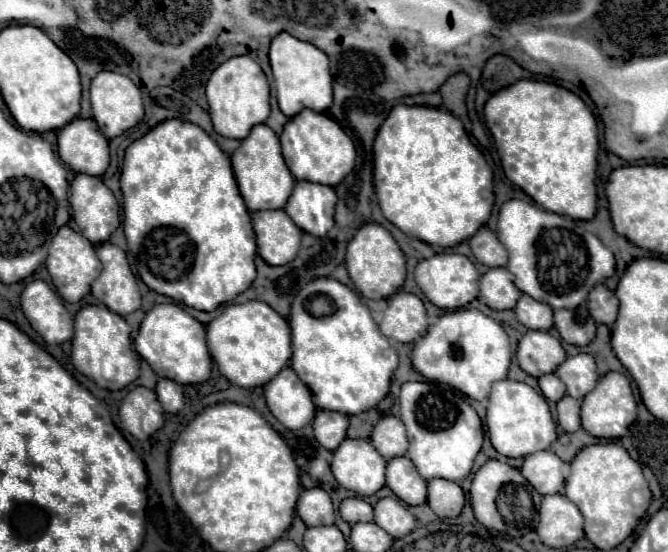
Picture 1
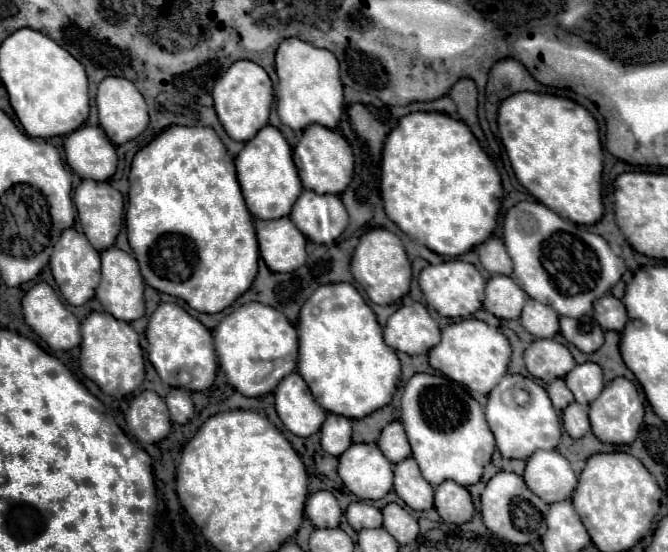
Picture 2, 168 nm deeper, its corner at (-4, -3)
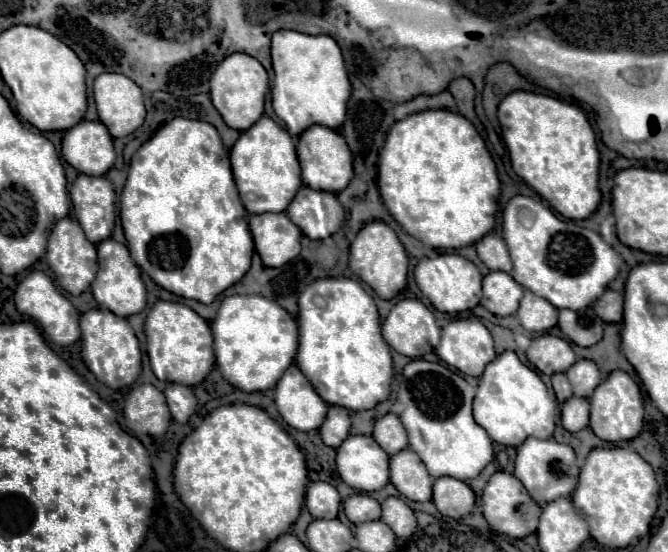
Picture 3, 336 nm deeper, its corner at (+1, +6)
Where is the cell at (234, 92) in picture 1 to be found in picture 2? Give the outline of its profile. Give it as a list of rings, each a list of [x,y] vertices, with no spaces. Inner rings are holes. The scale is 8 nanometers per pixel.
[[[239,60],[231,66],[231,70],[227,70],[227,74],[223,74],[217,80],[213,88],[213,100],[215,100],[215,112],[227,136],[237,142],[247,142],[259,132],[259,128],[267,126],[273,102],[273,84],[267,72],[259,64],[249,60]]]

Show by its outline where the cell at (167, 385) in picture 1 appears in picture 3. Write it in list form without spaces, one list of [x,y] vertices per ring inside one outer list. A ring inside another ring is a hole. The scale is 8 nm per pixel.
[[[168,383],[166,389],[164,389],[164,395],[166,395],[166,403],[170,407],[170,413],[172,413],[174,421],[188,423],[190,415],[196,409],[196,397],[194,397],[192,389],[186,387],[186,385]]]

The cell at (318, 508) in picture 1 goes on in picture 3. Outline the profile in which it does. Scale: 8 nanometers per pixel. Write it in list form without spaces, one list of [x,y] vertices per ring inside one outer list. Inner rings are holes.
[[[326,481],[310,483],[306,489],[306,509],[314,519],[334,519],[340,509],[340,495]]]

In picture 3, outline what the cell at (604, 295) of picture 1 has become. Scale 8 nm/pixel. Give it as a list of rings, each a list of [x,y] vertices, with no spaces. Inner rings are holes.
[[[606,289],[594,303],[594,311],[606,323],[622,323],[622,305],[624,295],[612,289]]]

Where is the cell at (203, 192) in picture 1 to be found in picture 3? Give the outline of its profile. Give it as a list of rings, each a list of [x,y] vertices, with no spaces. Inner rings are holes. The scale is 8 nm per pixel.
[[[176,117],[136,151],[120,197],[120,219],[136,265],[174,295],[212,303],[224,289],[240,281],[250,267],[254,241],[246,221],[248,213],[238,197],[228,151],[210,123]]]

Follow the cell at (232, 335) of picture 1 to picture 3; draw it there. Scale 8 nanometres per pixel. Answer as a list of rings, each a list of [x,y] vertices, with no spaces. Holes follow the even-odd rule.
[[[262,295],[226,297],[210,327],[214,333],[216,367],[230,385],[246,393],[272,389],[278,377],[292,365],[298,351],[296,319],[276,301]]]

